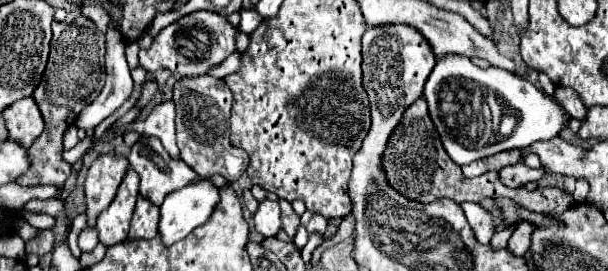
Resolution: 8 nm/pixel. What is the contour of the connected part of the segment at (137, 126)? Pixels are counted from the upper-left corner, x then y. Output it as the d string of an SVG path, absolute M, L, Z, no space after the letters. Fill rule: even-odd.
M171 99L155 105L155 109L145 119L137 119L129 125L121 125L121 127L109 127L103 133L103 137L105 137L105 141L111 141L113 137L123 135L127 131L139 131L147 137L157 137L161 141L161 145L165 147L165 151L173 159L179 159L179 147L175 143L175 109L173 109Z

